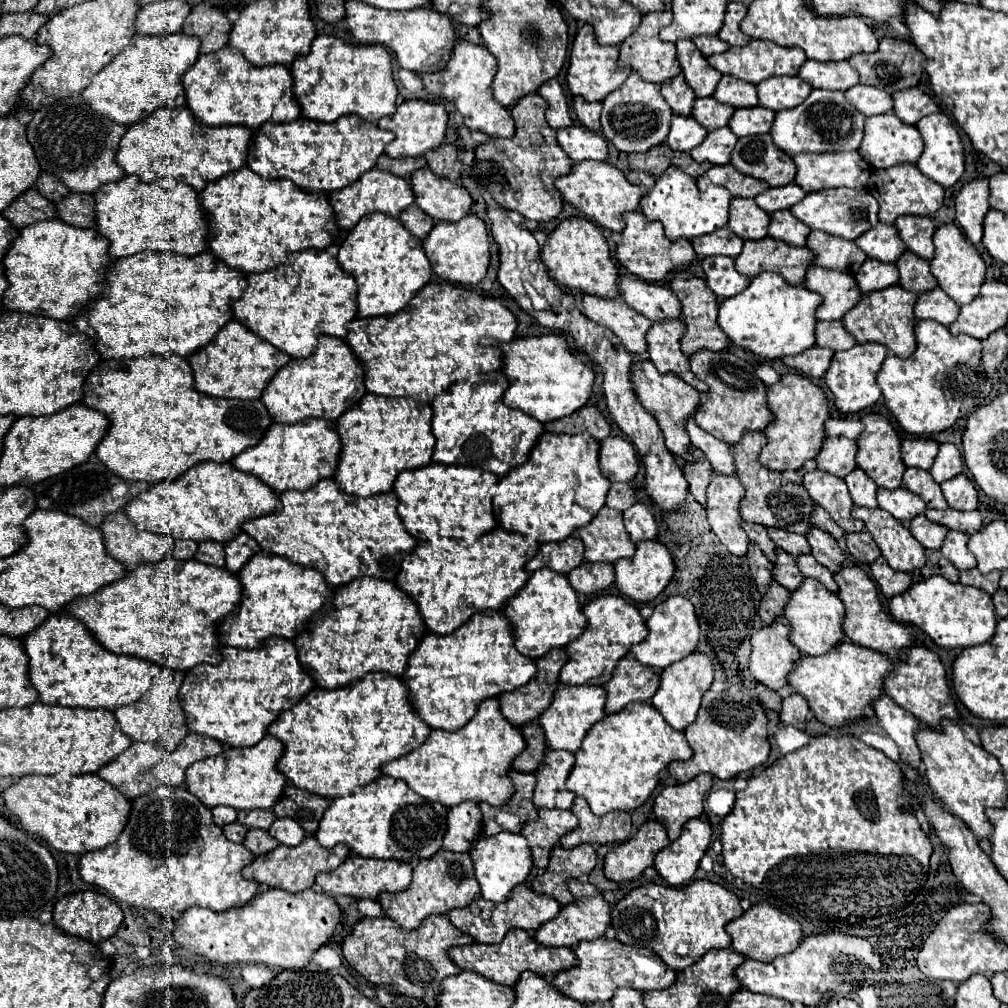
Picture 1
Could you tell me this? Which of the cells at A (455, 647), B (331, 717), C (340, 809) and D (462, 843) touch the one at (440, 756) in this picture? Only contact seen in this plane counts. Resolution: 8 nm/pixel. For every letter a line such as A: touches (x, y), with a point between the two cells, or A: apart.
A: touches (468, 720)
B: touches (405, 753)
C: touches (415, 791)
D: touches (464, 801)

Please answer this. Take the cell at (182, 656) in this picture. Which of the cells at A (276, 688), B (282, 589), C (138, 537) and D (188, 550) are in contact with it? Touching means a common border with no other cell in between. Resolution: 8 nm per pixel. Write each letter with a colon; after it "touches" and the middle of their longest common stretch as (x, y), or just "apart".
A: touches (211, 663)
B: touches (232, 612)
C: touches (151, 561)
D: touches (180, 559)

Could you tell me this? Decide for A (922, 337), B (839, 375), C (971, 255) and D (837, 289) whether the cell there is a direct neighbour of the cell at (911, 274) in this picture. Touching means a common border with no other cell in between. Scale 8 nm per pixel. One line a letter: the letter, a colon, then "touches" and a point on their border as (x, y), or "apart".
A: apart
B: apart
C: touches (932, 274)
D: apart

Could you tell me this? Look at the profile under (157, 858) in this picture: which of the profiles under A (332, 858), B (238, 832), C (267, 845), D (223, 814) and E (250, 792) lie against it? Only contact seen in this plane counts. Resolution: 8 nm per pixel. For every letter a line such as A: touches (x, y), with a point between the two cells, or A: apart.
A: touches (248, 878)
B: touches (230, 839)
C: touches (248, 849)
D: touches (214, 820)
E: touches (198, 799)

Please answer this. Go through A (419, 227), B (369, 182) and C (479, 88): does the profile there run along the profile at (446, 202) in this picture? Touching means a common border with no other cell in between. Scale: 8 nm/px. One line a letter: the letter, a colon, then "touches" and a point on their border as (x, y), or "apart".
A: touches (424, 212)
B: touches (411, 190)
C: apart

